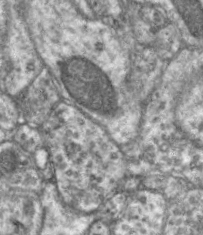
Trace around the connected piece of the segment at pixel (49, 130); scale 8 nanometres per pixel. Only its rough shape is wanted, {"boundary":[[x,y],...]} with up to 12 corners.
{"boundary":[[58,102],[39,127],[66,205],[95,213],[128,176],[98,123]]}

